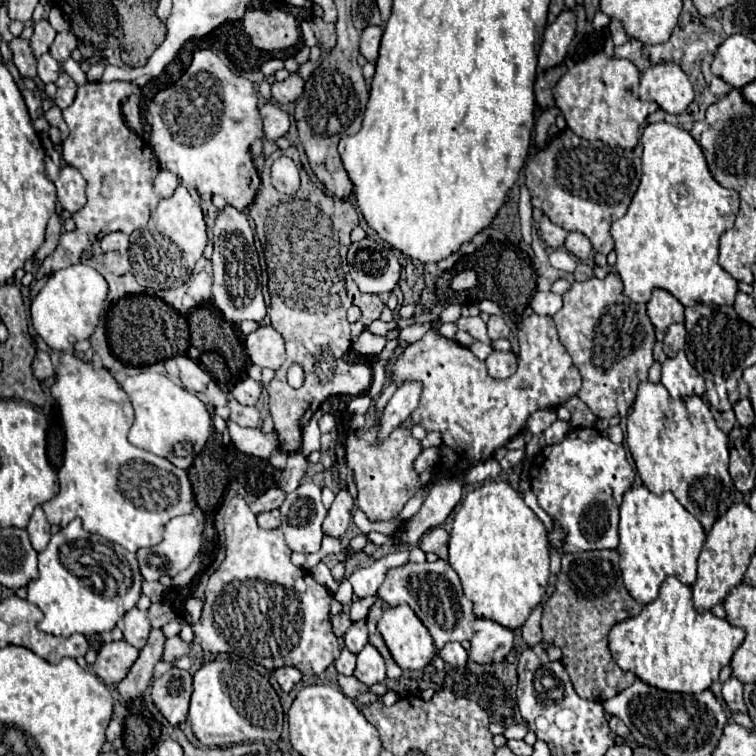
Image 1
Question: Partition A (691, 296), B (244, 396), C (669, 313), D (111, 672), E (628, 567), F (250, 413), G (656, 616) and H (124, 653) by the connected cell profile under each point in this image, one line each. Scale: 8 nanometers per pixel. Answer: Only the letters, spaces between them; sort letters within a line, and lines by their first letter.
A
B
C
D H
E
F
G

